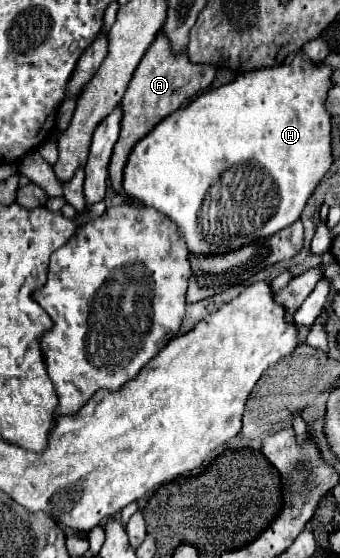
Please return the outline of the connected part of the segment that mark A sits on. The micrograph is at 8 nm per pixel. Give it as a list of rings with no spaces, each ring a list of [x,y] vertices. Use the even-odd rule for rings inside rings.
[[[160,31],[152,45],[148,47],[146,55],[138,63],[134,77],[126,89],[126,95],[122,99],[122,123],[120,123],[120,137],[114,147],[112,159],[110,159],[110,181],[112,187],[118,191],[118,183],[122,183],[122,167],[126,163],[126,155],[130,155],[130,147],[142,139],[142,135],[148,135],[166,115],[174,113],[194,97],[198,97],[198,91],[204,91],[210,87],[210,83],[216,77],[214,65],[200,65],[190,63],[186,51],[176,53],[170,45],[170,39]]]

